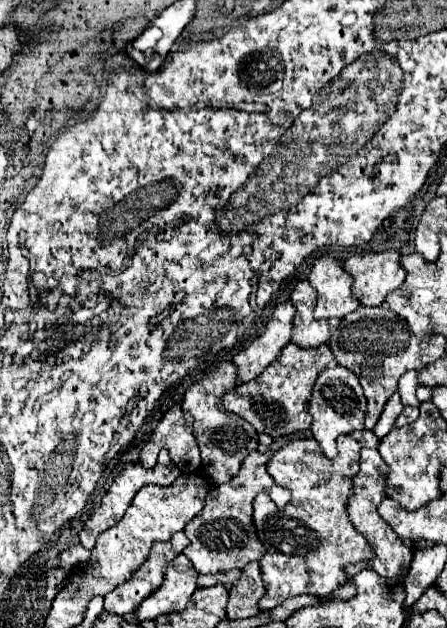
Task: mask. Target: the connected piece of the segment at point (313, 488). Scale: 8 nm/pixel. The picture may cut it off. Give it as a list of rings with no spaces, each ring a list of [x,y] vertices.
[[[340,436],[338,438],[338,456],[334,460],[326,458],[320,444],[314,438],[300,438],[294,442],[288,442],[284,448],[272,454],[268,462],[270,476],[290,488],[292,500],[286,504],[286,508],[278,510],[268,494],[258,494],[254,498],[254,524],[258,530],[258,538],[262,540],[266,554],[260,560],[262,568],[262,580],[266,586],[264,596],[260,598],[260,608],[270,610],[282,604],[288,596],[300,596],[300,594],[312,594],[316,598],[328,598],[332,596],[342,584],[346,584],[350,578],[346,576],[344,568],[348,564],[356,562],[370,562],[374,558],[374,552],[370,552],[370,544],[362,534],[354,528],[354,524],[348,518],[346,504],[350,498],[350,492],[354,490],[354,476],[360,470],[360,444],[352,436]]]

